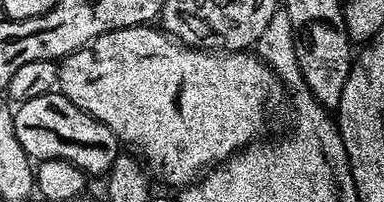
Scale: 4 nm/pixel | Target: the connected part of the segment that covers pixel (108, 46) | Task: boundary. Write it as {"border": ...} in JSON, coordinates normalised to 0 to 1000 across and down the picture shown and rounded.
{"border":[[[357,119],[346,139],[313,139],[310,149],[289,149],[266,178],[250,178],[237,208],[227,208],[206,248],[188,257],[182,277],[167,282],[148,342],[148,416],[159,470],[174,480],[195,525],[206,525],[206,545],[216,545],[229,574],[247,579],[268,624],[279,624],[305,668],[307,698],[323,728],[326,713],[336,728],[328,738],[354,757],[383,817],[401,896],[422,891],[430,911],[490,921],[526,866],[529,842],[573,812],[578,792],[594,792],[599,772],[625,752],[641,713],[656,713],[677,678],[669,668],[690,634],[690,550],[698,545],[701,490],[711,475],[716,381],[708,337],[656,252],[568,257],[500,238],[464,208],[422,153],[417,134]]]}

